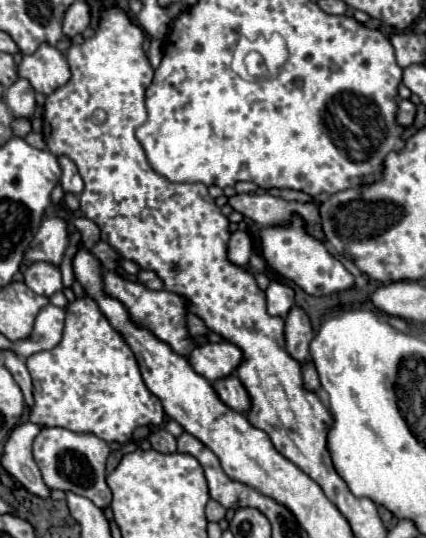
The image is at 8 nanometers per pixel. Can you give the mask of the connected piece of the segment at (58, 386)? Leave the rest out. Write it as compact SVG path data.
M91 296L75 298L67 308L61 342L53 350L27 358L33 378L35 406L31 422L45 428L65 428L71 432L91 432L105 442L125 444L139 426L161 426L163 406L145 386L139 364L125 342L99 310Z

